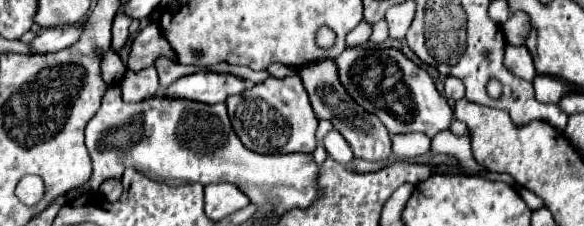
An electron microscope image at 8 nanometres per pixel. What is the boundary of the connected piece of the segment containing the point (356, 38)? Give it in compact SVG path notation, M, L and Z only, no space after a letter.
M361 21L349 35L347 35L347 47L357 47L357 45L365 45L371 37L373 27L367 21Z

